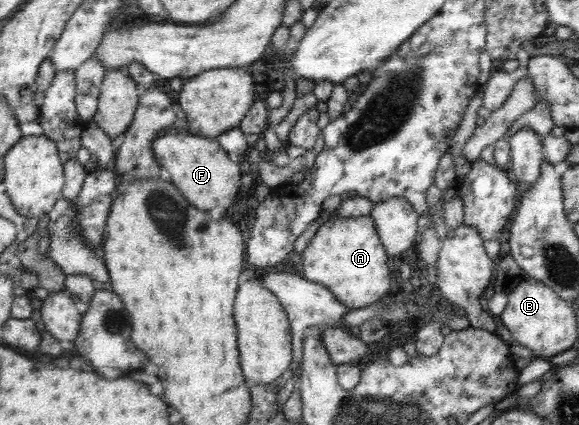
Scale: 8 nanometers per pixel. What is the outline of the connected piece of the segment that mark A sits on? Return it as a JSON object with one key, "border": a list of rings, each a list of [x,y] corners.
{"border":[[[329,216],[318,229],[317,235],[312,239],[303,253],[302,272],[307,279],[325,285],[347,307],[361,309],[379,301],[383,295],[389,293],[391,287],[391,271],[387,266],[388,253],[385,251],[378,235],[374,219],[369,216],[340,217]]]}

